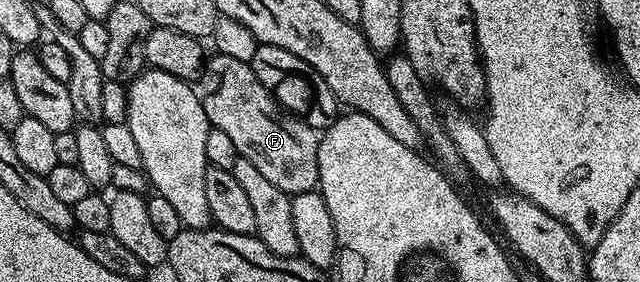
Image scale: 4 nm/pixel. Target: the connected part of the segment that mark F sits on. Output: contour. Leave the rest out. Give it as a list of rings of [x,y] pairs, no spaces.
[[[219,53],[207,60],[202,72],[202,98],[211,126],[222,129],[234,141],[241,159],[250,161],[273,184],[288,196],[317,190],[318,145],[321,132],[315,131],[291,111],[284,110],[272,92],[254,77],[251,63],[234,61]]]

